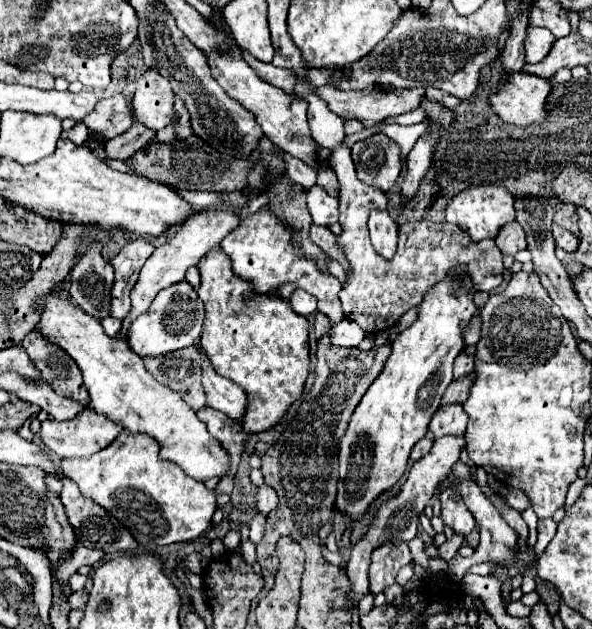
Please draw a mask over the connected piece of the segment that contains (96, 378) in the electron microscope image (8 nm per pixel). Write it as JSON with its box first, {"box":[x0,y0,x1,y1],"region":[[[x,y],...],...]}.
{"box":[37,296,229,480],"region":[[[47,296],[45,300],[39,300],[39,304],[45,306],[45,312],[37,328],[77,362],[89,390],[91,408],[95,406],[95,412],[123,424],[123,428],[131,434],[141,432],[153,436],[161,446],[159,458],[179,464],[183,472],[195,480],[221,480],[227,476],[229,452],[225,452],[219,440],[215,440],[207,428],[203,428],[203,422],[177,392],[171,392],[171,388],[159,384],[145,370],[141,358],[127,348],[123,338],[107,336],[99,320],[65,298]]]}

